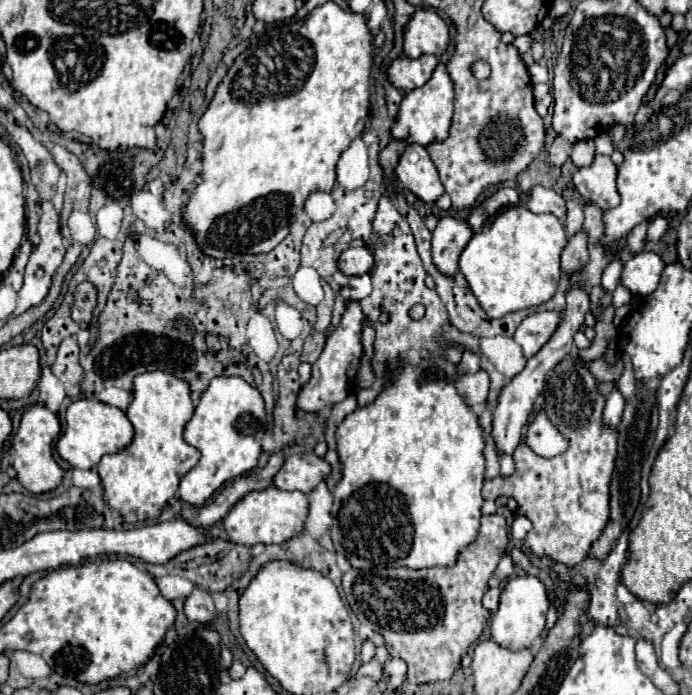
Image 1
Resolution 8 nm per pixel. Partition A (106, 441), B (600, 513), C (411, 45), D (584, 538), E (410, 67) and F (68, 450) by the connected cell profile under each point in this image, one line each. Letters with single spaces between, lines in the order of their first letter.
A F
B D
C
E

